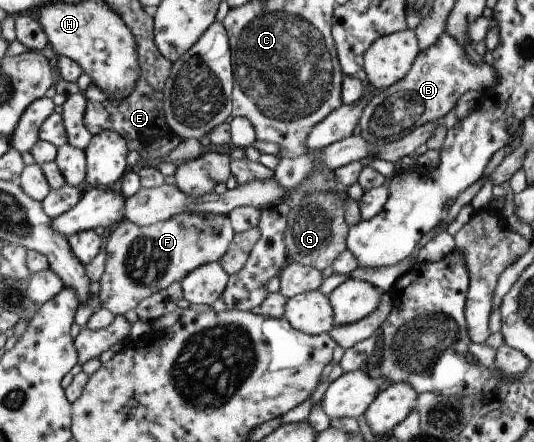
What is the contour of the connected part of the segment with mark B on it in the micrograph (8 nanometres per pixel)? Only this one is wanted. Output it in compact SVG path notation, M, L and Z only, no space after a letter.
M444 32L428 49L418 51L402 79L377 93L366 104L357 123L358 135L372 145L399 140L419 125L444 117L455 107L456 100L465 91L472 90L484 94L488 87L496 83L496 68L485 62L481 65L473 63L464 53L463 47Z

